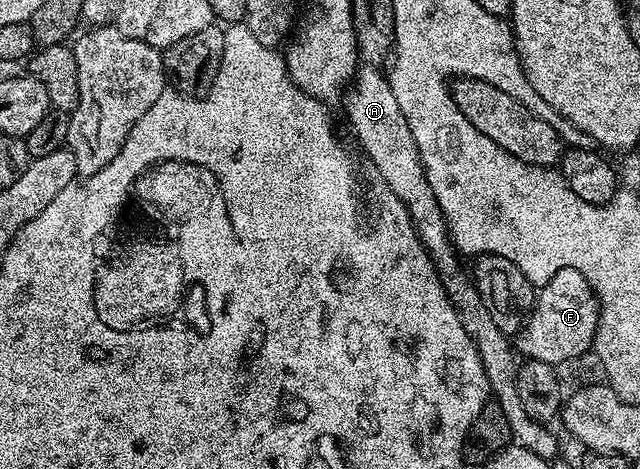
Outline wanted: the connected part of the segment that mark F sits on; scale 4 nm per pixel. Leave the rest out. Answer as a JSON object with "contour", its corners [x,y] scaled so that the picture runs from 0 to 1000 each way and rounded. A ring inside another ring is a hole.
{"contour":[[[895,571],[877,574],[858,603],[845,610],[838,623],[838,648],[825,667],[819,695],[803,723],[803,740],[820,768],[839,765],[848,774],[877,778],[900,765],[905,757],[920,755],[930,727],[931,695],[936,689],[938,646],[916,591]]]}

